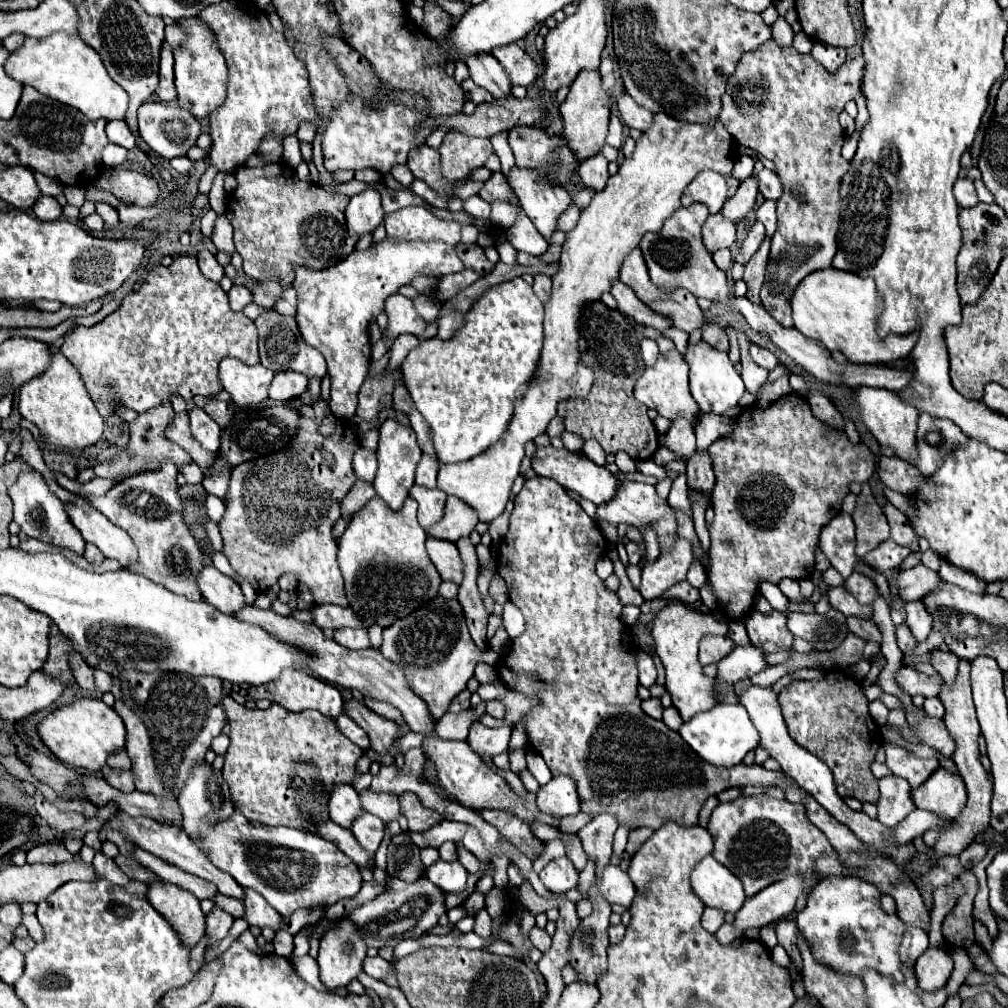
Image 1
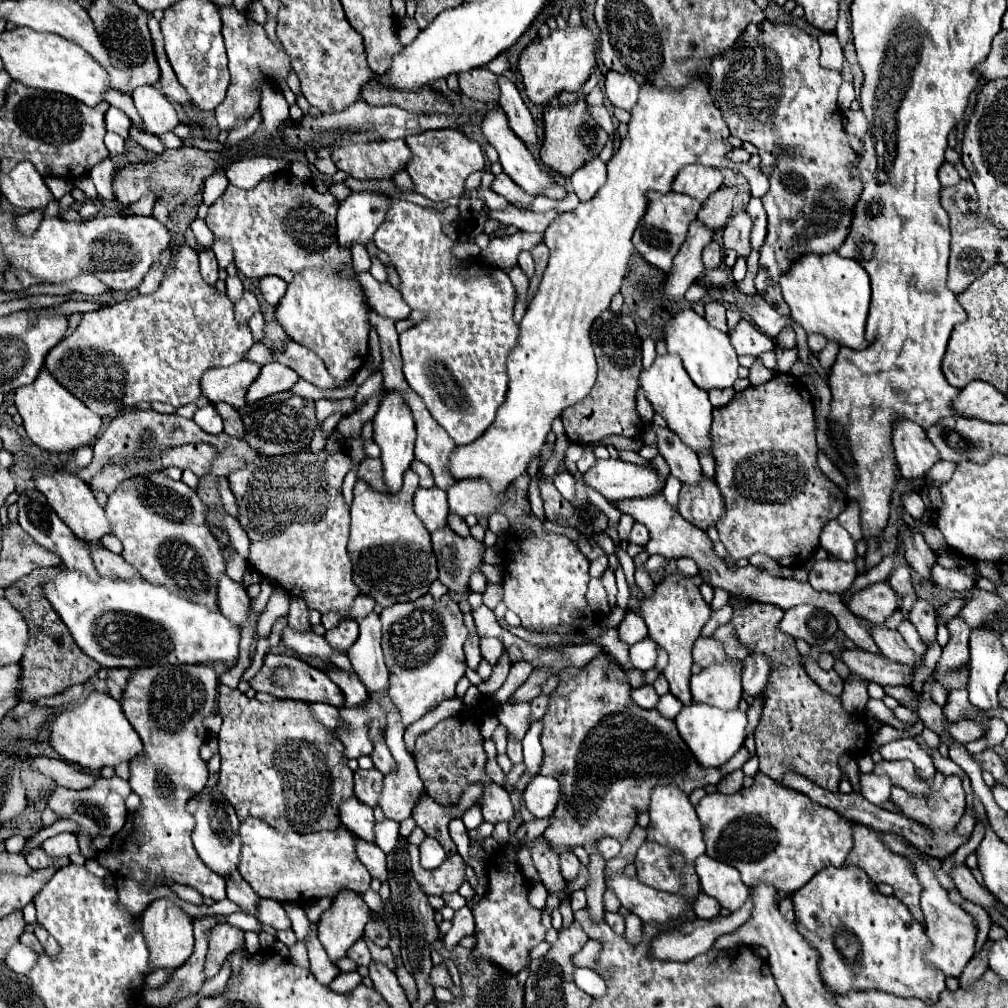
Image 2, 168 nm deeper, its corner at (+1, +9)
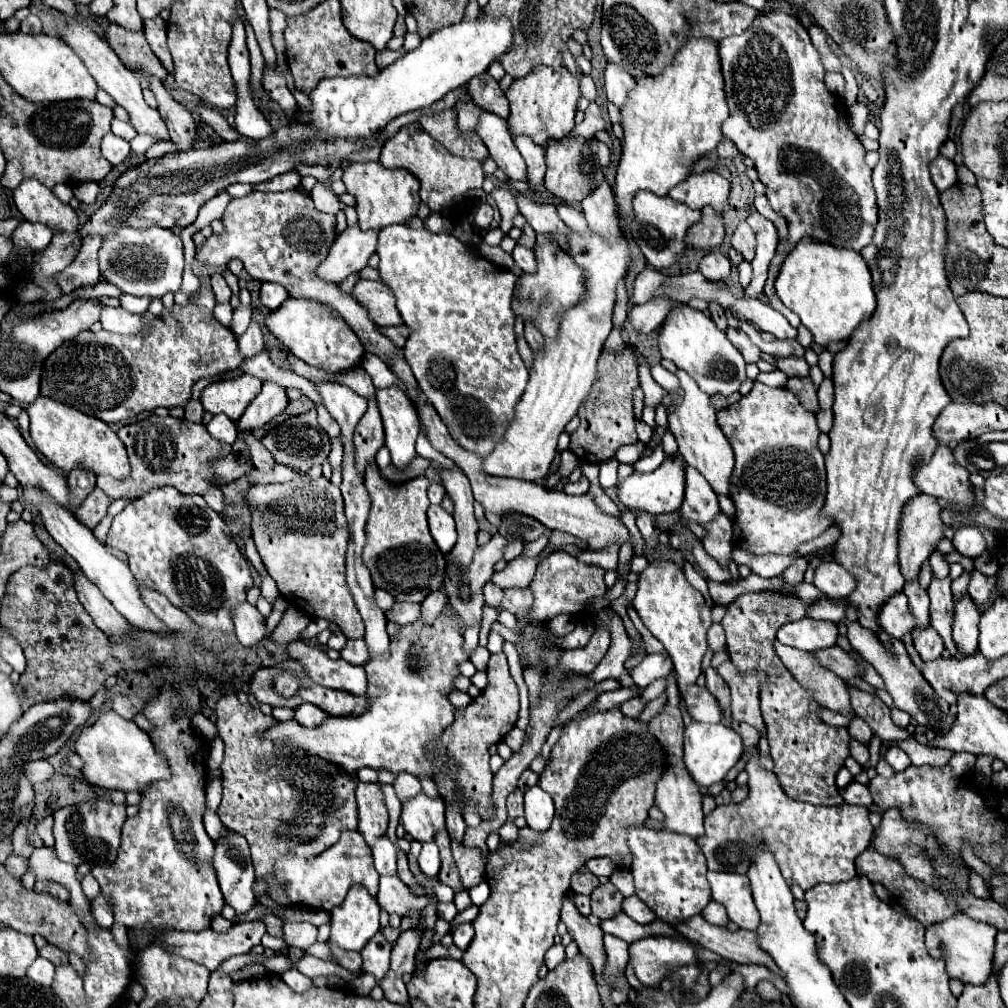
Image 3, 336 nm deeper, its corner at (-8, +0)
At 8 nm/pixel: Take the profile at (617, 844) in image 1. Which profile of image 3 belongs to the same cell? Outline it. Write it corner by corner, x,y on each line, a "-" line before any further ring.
599,857
599,859
591,859
591,861
587,861
585,863
587,865
587,869
593,873
593,875
605,875
605,877
609,877
615,869
617,869
617,865
609,859
609,857

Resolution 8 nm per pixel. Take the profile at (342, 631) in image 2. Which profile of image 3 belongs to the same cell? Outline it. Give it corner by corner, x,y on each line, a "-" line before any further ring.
349,639
339,653
341,653
341,659
345,659
347,663
353,663
353,665
367,663
367,645
363,639

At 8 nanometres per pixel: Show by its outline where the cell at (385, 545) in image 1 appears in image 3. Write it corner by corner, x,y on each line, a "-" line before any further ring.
377,465
365,471
365,487
371,497
371,511
365,525
367,543
363,547
363,563
371,573
373,585
395,597
395,601
423,603
431,591
443,585
445,555
441,555
427,527
427,487
425,477
415,477
403,485
387,485
379,477

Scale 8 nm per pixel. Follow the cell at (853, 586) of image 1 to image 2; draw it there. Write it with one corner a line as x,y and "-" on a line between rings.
826,558
826,560
818,560
812,566
812,570
808,574
808,582
812,584
814,590
842,594
850,588
850,584
854,582
856,576
858,576
858,570
856,570
854,562

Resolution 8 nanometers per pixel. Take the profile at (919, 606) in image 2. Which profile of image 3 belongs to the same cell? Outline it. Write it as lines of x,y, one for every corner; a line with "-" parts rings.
915,581
915,585
905,585
903,593
909,599
909,609
917,621
919,629
927,629
931,627
931,617
929,617
929,597
925,593
925,589
919,587
919,583

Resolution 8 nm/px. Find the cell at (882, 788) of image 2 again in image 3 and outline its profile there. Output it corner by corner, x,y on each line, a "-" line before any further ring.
853,781
847,789
839,791
845,799
845,803
851,803
851,805
863,805
863,807
871,807
873,805
873,797
869,793
869,787
867,785
861,785
857,781

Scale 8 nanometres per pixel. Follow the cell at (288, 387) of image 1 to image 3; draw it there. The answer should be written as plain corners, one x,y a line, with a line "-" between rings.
265,381
261,393
255,397
255,401
251,401
251,405
247,407
247,413
243,413
237,425
239,429
247,429
247,431
263,427
275,415
279,415
287,407
287,403
289,403
289,397
285,387
277,385
275,381

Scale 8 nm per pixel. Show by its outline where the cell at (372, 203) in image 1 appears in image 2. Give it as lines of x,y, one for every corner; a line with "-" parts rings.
352,192
338,208
338,244
350,248
372,242
376,228
386,220
386,208
390,208
390,198
384,194

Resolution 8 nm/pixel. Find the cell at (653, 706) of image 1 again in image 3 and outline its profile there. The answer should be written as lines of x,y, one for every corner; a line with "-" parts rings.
633,697
633,699
629,699
629,701
625,701
621,705
621,711
627,717
639,717
643,709
645,709
645,701
641,697

